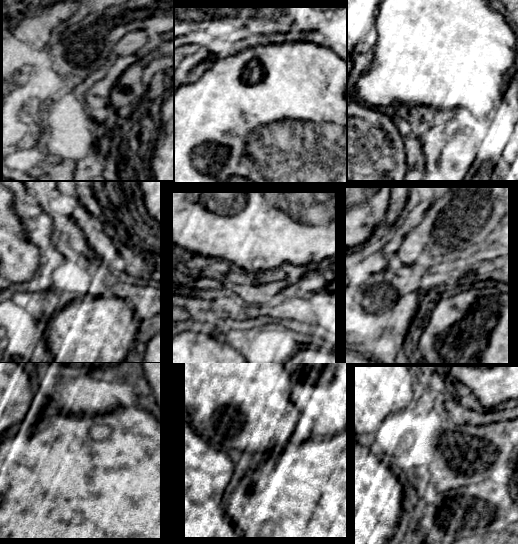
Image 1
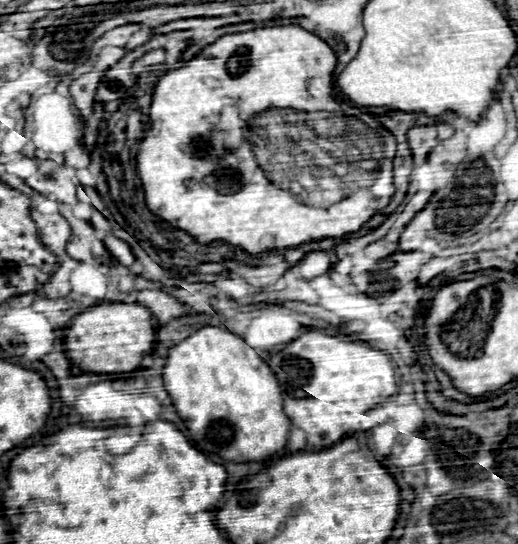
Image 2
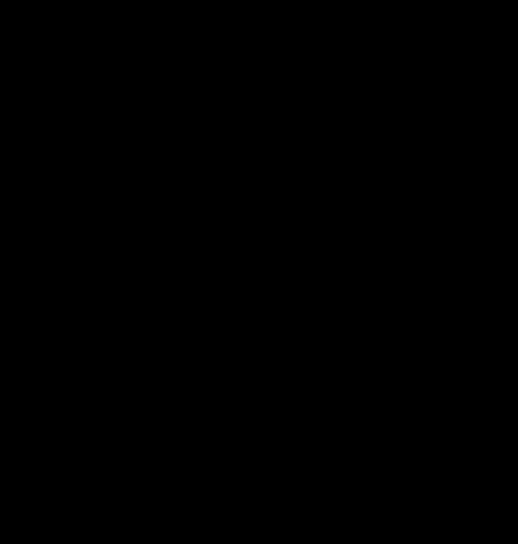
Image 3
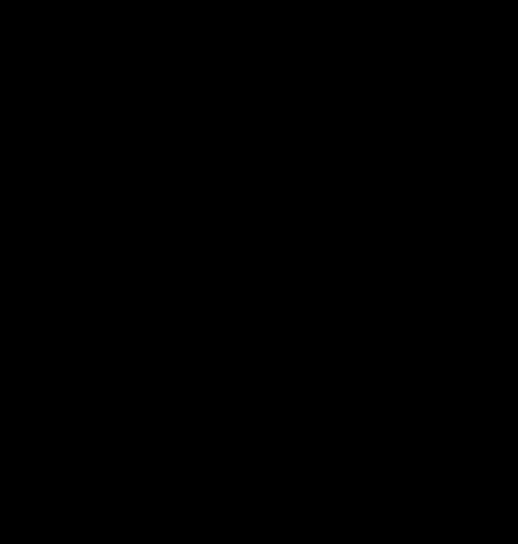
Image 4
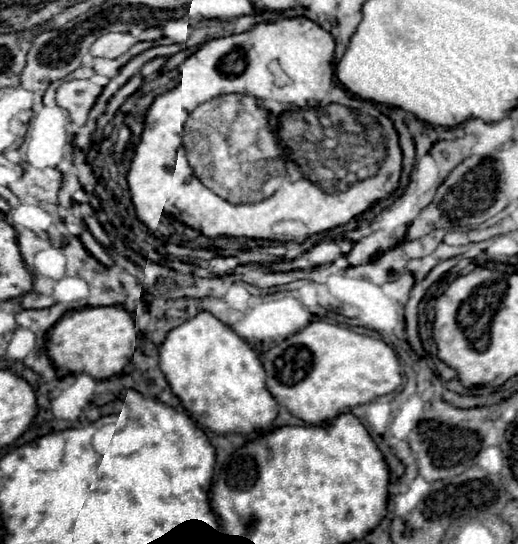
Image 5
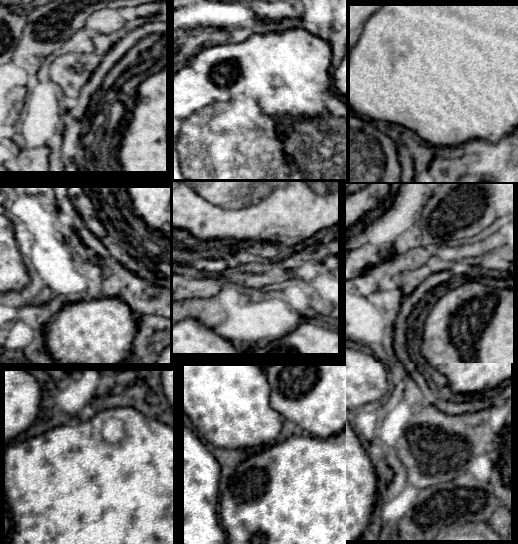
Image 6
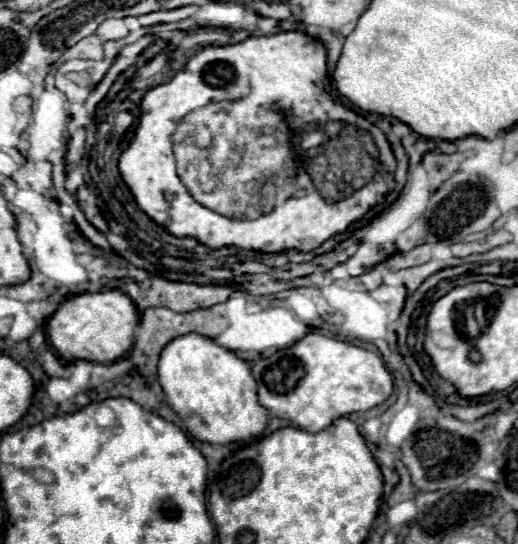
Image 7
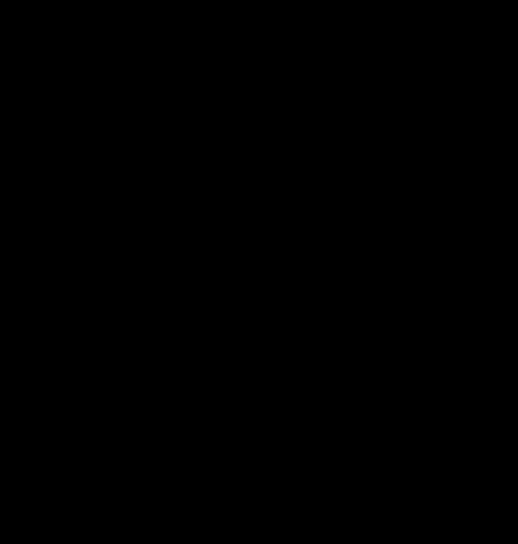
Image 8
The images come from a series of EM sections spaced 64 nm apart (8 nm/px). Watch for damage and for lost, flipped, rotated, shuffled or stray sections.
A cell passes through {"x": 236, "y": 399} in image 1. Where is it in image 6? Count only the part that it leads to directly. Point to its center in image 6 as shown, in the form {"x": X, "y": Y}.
{"x": 224, "y": 394}

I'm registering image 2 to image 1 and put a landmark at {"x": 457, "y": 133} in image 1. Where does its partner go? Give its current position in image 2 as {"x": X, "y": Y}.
{"x": 448, "y": 130}

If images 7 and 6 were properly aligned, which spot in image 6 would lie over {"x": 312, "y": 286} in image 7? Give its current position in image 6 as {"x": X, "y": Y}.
{"x": 305, "y": 276}

